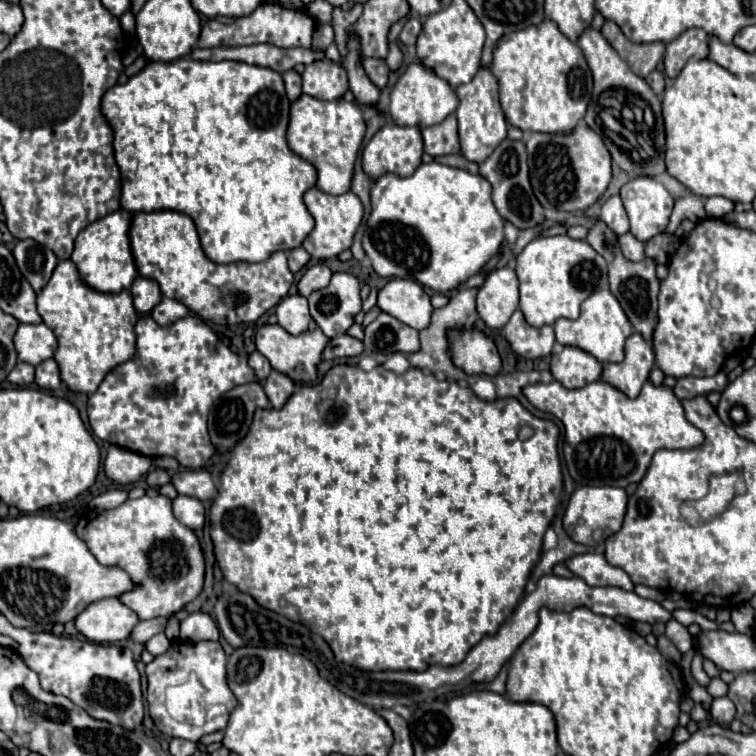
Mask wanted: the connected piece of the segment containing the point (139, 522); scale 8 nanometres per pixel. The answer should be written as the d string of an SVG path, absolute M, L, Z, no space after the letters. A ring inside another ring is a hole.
M164 495L126 499L120 507L100 513L88 511L76 523L76 535L102 565L128 571L132 581L140 585L120 595L120 601L130 607L140 621L174 615L202 591L204 557L200 543L192 529L176 521L172 515L172 501Z

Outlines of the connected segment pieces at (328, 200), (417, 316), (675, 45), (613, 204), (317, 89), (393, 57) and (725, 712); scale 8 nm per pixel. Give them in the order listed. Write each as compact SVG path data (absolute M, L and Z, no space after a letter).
M312 187L304 193L304 203L306 203L310 215L314 217L314 229L302 243L304 249L314 259L320 259L320 261L338 257L338 253L350 249L352 237L354 237L354 233L362 221L362 213L364 213L360 199L352 191L342 193L342 195L328 195L328 193L322 193L320 189Z
M414 279L388 281L378 293L378 307L418 331L428 327L432 315L430 295Z
M688 29L666 45L664 73L674 79L690 57L708 57L708 33L704 29Z
M612 195L602 205L600 219L604 223L608 223L608 227L612 227L612 231L616 231L616 233L628 233L628 215L624 211L624 205L622 205L620 195Z
M314 61L302 73L302 91L320 101L340 99L348 91L348 77L342 65L332 61Z
M410 13L398 20L397 22L395 22L389 31L389 52L385 61L391 71L397 71L403 64L403 55L400 50L400 43L398 41L398 38L403 25L409 18Z
M728 697L712 699L712 703L710 703L710 719L714 723L718 723L718 725L730 725L730 721L734 719L734 715L736 715L734 703Z

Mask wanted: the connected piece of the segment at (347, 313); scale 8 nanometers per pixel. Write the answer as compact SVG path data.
M334 273L328 287L308 297L310 315L326 337L344 335L362 309L358 279L350 273Z

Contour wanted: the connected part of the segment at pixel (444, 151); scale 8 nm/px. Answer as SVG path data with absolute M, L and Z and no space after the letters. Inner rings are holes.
M448 115L442 123L422 129L422 139L424 139L424 153L432 157L458 153L460 143L458 143L456 115Z

